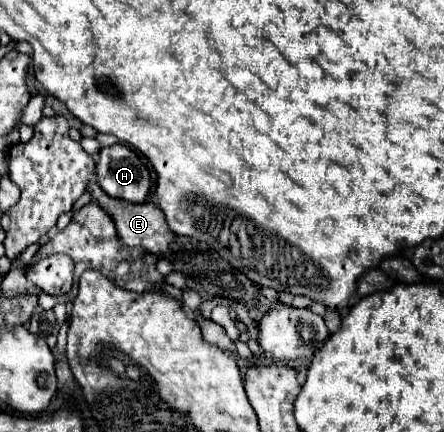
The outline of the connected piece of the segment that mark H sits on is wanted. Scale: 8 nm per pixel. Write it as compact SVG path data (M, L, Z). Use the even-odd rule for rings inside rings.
M123 143L101 147L95 171L97 183L109 197L143 203L149 195L151 177L143 159Z

